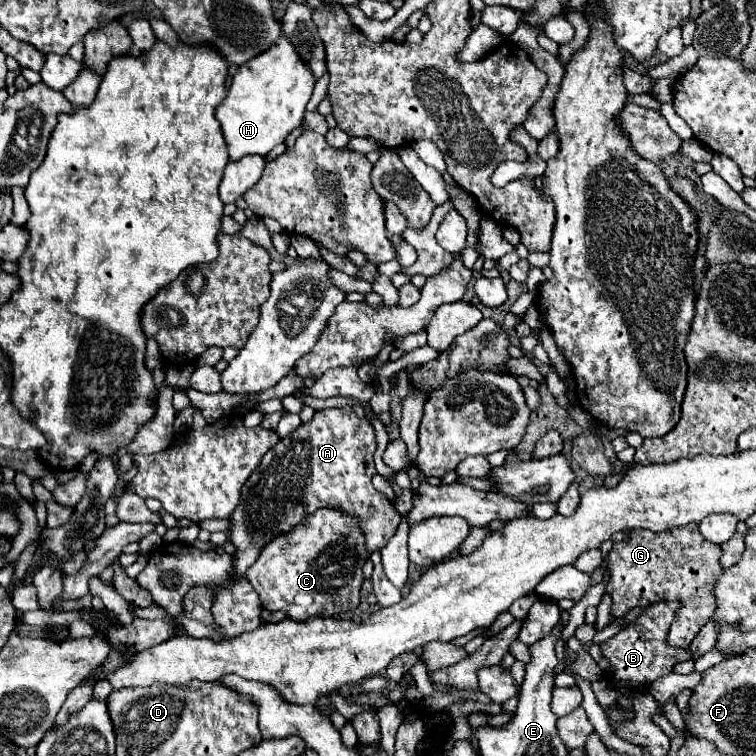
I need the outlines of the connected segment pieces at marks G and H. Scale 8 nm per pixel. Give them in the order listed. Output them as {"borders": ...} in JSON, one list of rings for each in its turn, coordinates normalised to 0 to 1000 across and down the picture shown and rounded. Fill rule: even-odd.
{"borders":[[[[911,692],[901,700],[882,700],[880,705],[858,705],[853,700],[835,700],[829,705],[829,713],[811,718],[811,726],[806,731],[808,766],[800,779],[800,784],[808,790],[806,824],[821,821],[840,803],[856,803],[872,795],[896,795],[901,803],[896,806],[893,819],[885,829],[882,851],[888,856],[909,856],[943,813],[943,784],[938,784],[938,774],[943,774],[943,763],[948,763],[948,758],[954,755],[951,737],[954,737],[954,724],[938,721],[938,716],[927,710],[922,692]]],[[[372,46],[372,54],[343,75],[335,75],[324,86],[313,91],[306,110],[306,123],[292,134],[292,139],[284,144],[284,155],[292,163],[292,173],[300,189],[303,213],[316,213],[324,205],[345,205],[351,208],[364,192],[374,189],[377,181],[401,160],[403,139],[414,123],[417,102],[409,97],[409,89],[401,86],[393,67],[388,67],[388,60],[377,46]]]]}

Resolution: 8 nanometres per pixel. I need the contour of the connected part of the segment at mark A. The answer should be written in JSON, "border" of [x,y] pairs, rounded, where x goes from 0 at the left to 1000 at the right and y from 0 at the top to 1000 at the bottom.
{"border":[[[464,538],[422,541],[411,557],[398,560],[388,573],[372,578],[332,626],[319,647],[313,673],[303,681],[306,718],[311,721],[306,731],[308,763],[319,766],[361,710],[382,705],[403,681],[425,671],[470,681],[483,708],[483,726],[488,731],[507,726],[522,708],[530,681],[520,679],[520,668],[491,642],[491,631],[499,626],[493,612],[496,594],[499,581],[491,557],[472,552]]]}

